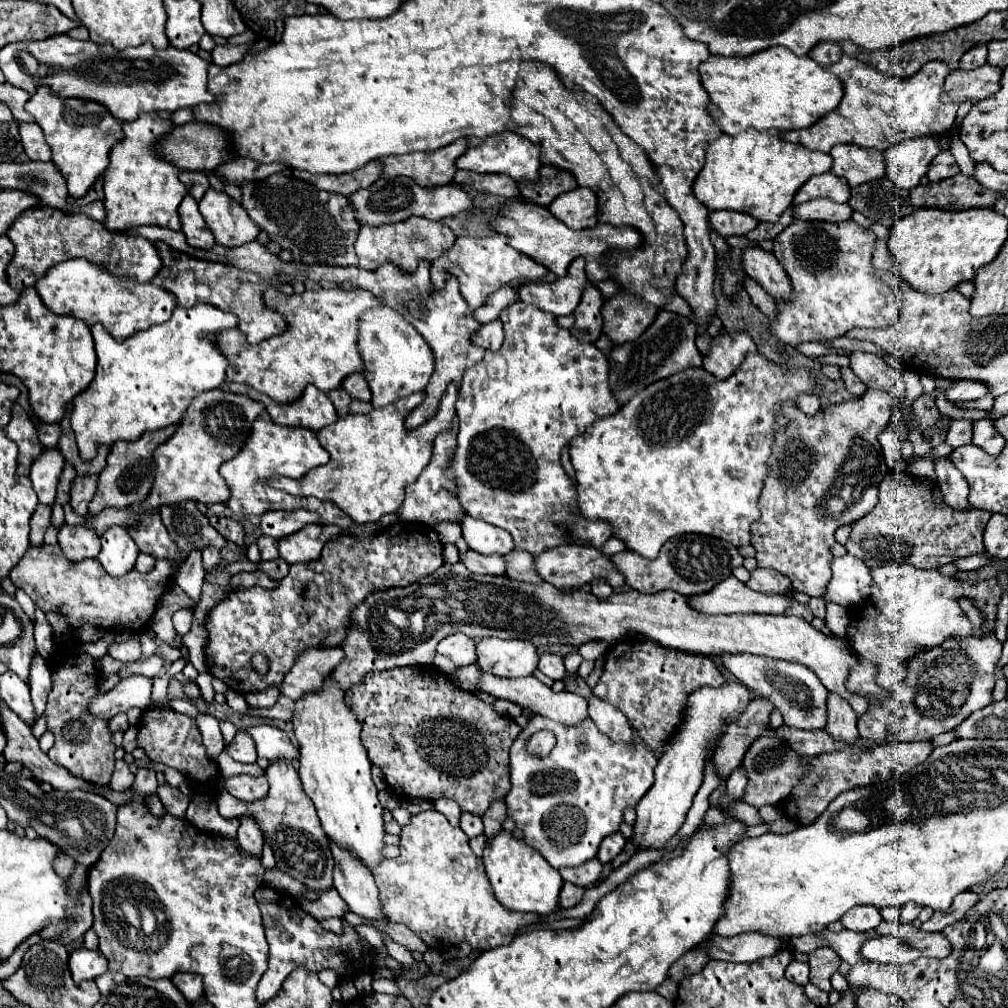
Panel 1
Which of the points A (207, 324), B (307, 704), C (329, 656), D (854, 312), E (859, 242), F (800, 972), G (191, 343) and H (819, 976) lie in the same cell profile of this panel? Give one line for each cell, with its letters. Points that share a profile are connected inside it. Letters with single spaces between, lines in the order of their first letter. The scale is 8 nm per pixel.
A G
B
C
D E
F
H

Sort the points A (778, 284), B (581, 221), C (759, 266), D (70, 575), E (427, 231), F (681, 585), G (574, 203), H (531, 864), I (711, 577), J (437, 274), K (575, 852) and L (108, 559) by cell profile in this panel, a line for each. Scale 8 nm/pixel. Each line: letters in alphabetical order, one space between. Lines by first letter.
A C
B G
D
E
F I
H
J
K
L

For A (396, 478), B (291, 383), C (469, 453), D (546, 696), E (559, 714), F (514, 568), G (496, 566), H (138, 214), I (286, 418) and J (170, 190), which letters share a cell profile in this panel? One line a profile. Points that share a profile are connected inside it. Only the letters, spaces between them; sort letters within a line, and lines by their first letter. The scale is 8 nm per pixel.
A
B
C
D E
F
G
H J
I

